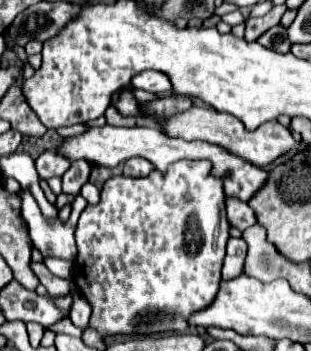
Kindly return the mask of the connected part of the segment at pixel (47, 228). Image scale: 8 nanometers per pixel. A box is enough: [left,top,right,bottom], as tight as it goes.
[20,190,86,260]

